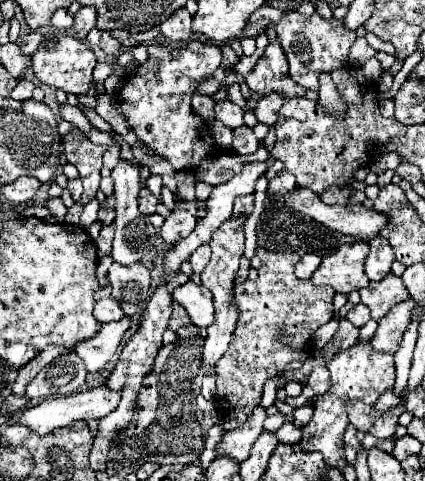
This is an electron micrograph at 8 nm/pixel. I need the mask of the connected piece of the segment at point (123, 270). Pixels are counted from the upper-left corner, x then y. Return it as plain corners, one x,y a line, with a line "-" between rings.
112,264
108,280
112,286
112,298
120,302
120,308
126,316
134,316
144,310
150,292
150,270
144,264

